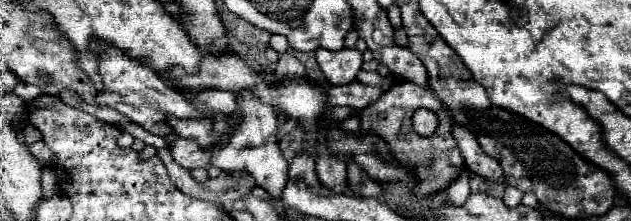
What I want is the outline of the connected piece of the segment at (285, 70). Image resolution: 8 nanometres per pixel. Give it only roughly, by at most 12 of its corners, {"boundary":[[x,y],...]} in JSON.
{"boundary":[[281,54],[275,76],[307,78],[305,66],[295,56]]}

